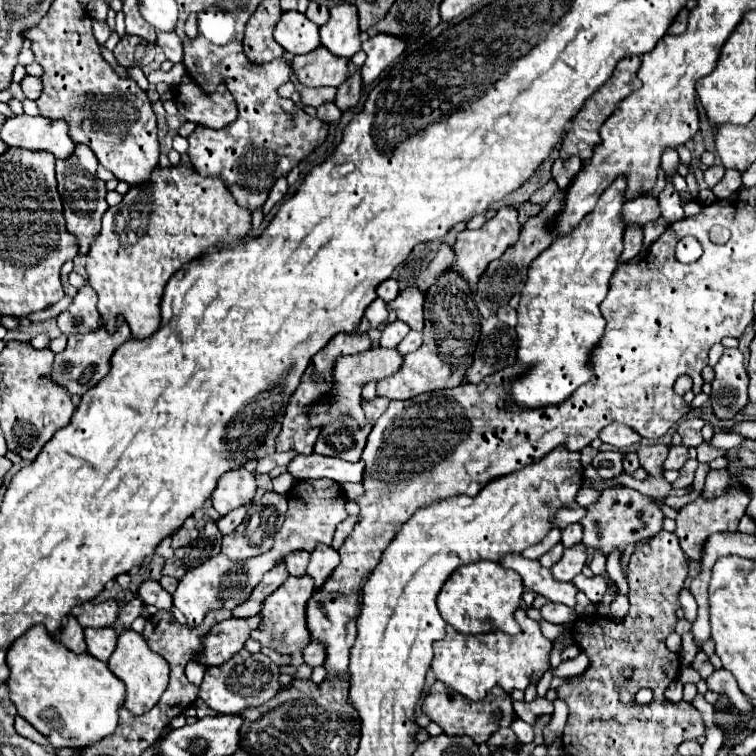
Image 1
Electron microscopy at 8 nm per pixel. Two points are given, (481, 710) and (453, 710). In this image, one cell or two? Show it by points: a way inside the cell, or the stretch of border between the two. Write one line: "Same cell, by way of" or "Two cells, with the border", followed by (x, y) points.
Same cell, by way of (467, 714)

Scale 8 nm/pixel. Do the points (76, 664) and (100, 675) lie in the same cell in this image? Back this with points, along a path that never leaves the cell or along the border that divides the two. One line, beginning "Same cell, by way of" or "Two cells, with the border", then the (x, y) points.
Same cell, by way of (88, 671)

